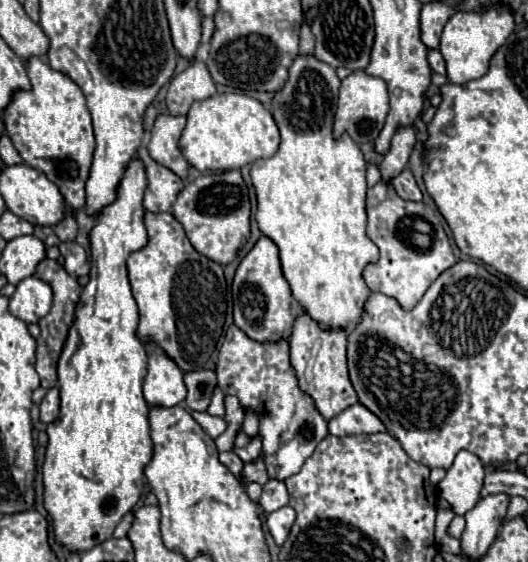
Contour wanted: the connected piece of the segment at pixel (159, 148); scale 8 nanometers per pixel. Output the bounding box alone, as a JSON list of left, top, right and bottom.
[147,114,187,176]

